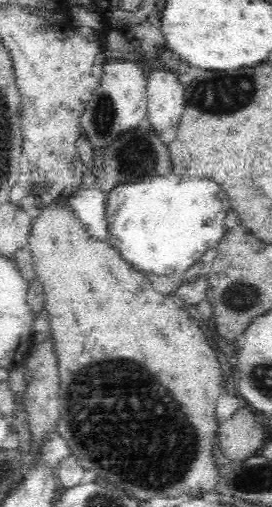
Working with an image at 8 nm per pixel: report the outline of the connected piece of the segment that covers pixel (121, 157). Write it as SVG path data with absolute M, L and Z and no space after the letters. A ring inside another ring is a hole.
M144 124L144 142L140 142L140 128L126 129L105 147L93 149L93 173L96 184L105 193L112 190L118 183L132 182L136 178L144 178L144 174L170 174L172 168L170 155L164 141L160 139L158 131L148 124ZM148 140L148 142L146 142Z

